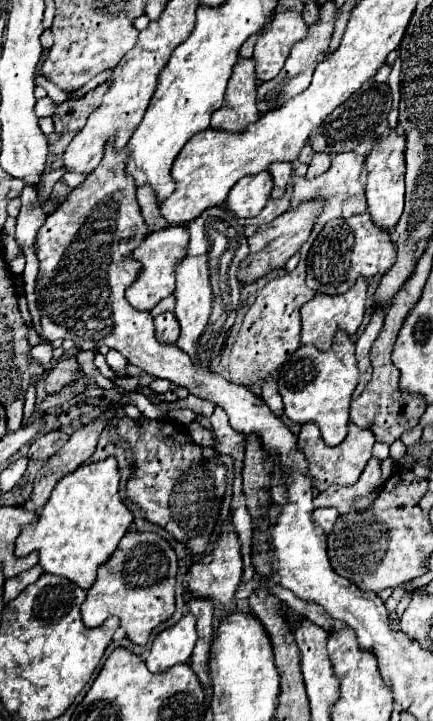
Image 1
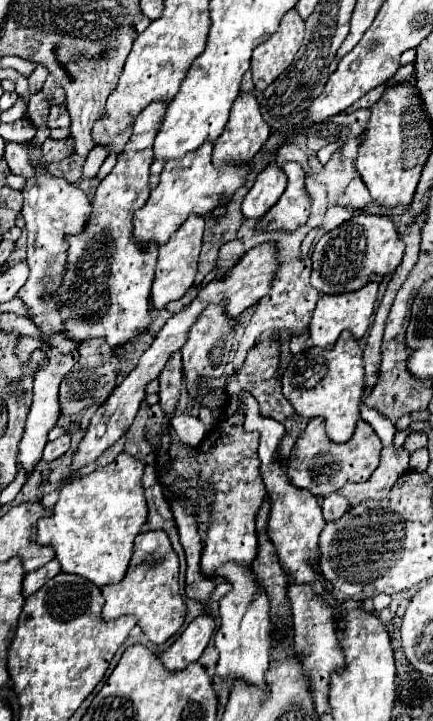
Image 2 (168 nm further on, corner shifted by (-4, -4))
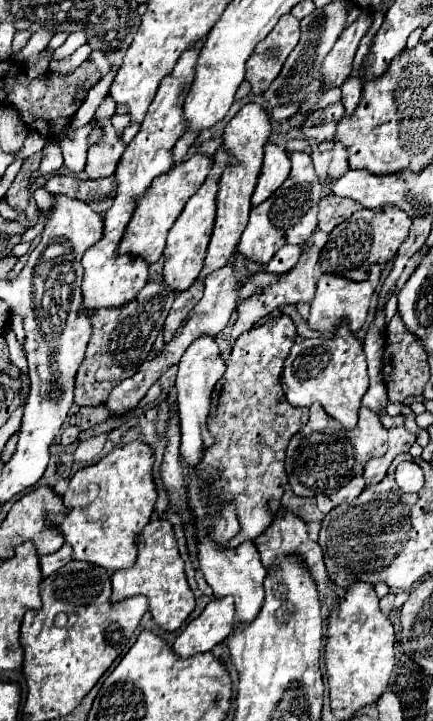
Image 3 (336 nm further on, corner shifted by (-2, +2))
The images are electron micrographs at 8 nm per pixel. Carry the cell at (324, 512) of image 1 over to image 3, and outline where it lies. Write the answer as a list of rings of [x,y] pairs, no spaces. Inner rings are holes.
[[[358,476],[358,478],[354,478],[350,484],[346,484],[344,488],[340,488],[336,494],[332,494],[332,496],[330,496],[330,500],[332,500],[334,504],[348,502],[348,500],[352,500],[352,498],[358,498],[358,496],[360,496],[360,492],[362,492],[364,488],[366,488],[364,478],[362,478],[362,476]]]

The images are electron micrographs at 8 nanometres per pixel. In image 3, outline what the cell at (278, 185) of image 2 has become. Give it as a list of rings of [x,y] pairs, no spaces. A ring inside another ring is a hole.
[[[268,142],[264,146],[264,166],[262,166],[254,196],[252,196],[252,204],[258,206],[266,198],[270,198],[270,194],[288,178],[288,174],[290,174],[288,152],[282,146]]]

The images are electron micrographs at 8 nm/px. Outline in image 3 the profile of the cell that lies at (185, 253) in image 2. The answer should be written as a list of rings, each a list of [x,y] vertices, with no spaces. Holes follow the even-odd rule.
[[[222,146],[216,150],[212,160],[214,160],[214,164],[212,164],[212,170],[210,170],[206,182],[188,200],[184,212],[180,214],[180,218],[174,222],[172,230],[168,232],[168,244],[166,244],[166,250],[164,250],[164,282],[168,282],[168,286],[172,286],[176,292],[182,292],[184,288],[188,288],[198,278],[198,274],[202,270],[202,264],[204,264],[204,258],[206,258],[206,248],[208,248],[212,228],[214,228],[214,220],[216,220],[218,182],[222,178],[224,168],[236,162],[226,152],[226,148],[222,148]]]

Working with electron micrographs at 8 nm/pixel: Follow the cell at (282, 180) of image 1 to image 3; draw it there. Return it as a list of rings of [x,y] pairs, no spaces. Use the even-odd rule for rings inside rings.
[[[294,152],[294,154],[290,154],[290,160],[292,160],[292,172],[290,172],[288,180],[266,202],[252,208],[252,212],[250,212],[248,226],[244,228],[244,234],[242,234],[242,240],[238,246],[240,256],[234,260],[236,278],[240,284],[250,280],[256,274],[256,272],[248,270],[244,260],[266,266],[284,244],[304,244],[316,228],[316,214],[318,214],[318,204],[324,196],[324,184],[316,176],[310,154]]]

